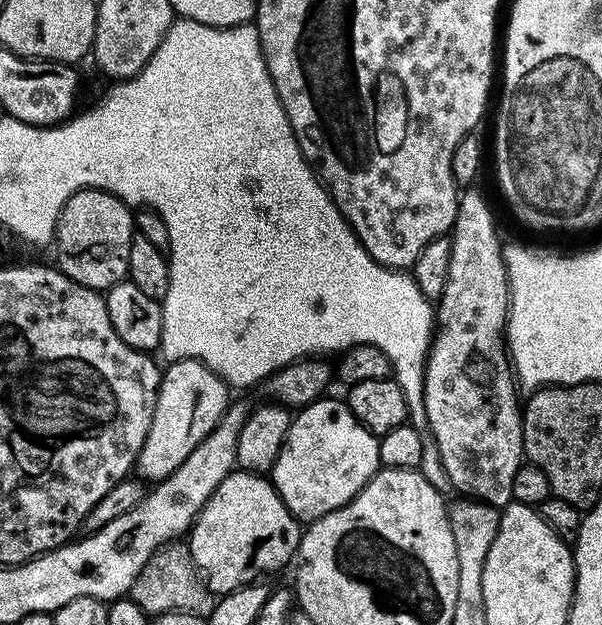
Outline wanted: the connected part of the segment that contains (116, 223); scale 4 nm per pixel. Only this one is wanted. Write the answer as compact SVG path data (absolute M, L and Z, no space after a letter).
M84 189L68 198L56 222L55 246L58 246L58 268L68 278L91 290L106 292L114 284L123 281L128 274L130 258L130 240L133 239L135 219L131 207L120 198L105 190Z

